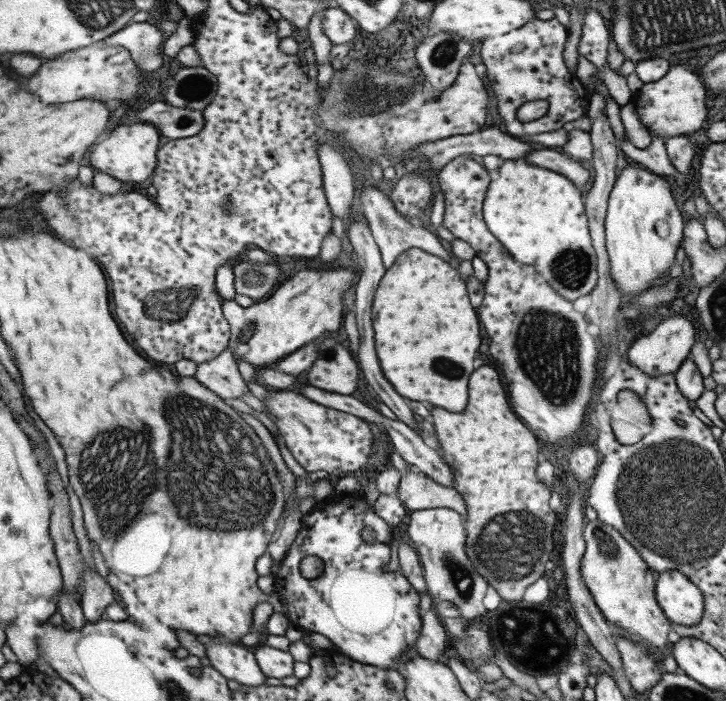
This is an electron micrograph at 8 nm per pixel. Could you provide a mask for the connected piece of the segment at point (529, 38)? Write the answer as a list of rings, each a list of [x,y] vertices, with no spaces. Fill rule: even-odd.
[[[556,17],[550,20],[536,18],[526,22],[524,26],[507,32],[505,35],[485,38],[482,41],[480,56],[488,70],[488,80],[492,82],[492,88],[497,95],[497,107],[500,116],[503,118],[507,126],[507,132],[509,132],[510,135],[522,138],[525,134],[535,135],[540,134],[540,132],[548,132],[548,124],[558,122],[558,116],[560,116],[560,122],[570,122],[570,120],[574,122],[583,116],[583,112],[579,116],[576,116],[578,106],[584,108],[583,104],[586,100],[580,91],[582,84],[576,74],[568,70],[565,58],[563,57],[569,33],[568,29],[564,27]],[[528,100],[547,100],[549,107],[546,114],[542,117],[532,122],[524,123],[516,117],[516,112],[518,108],[520,108],[524,102],[528,102]]]

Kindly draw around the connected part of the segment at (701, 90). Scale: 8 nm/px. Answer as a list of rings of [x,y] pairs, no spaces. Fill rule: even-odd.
[[[674,66],[660,80],[644,83],[638,96],[632,95],[634,105],[640,122],[646,127],[650,136],[659,136],[664,140],[678,135],[687,135],[700,130],[708,118],[706,108],[707,88],[700,76],[686,70],[684,66]]]

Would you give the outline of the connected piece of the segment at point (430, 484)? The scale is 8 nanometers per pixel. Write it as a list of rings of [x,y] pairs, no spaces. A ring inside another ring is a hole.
[[[419,471],[404,472],[398,482],[397,497],[411,509],[450,508],[459,512],[465,522],[466,505],[456,490],[440,486]]]

